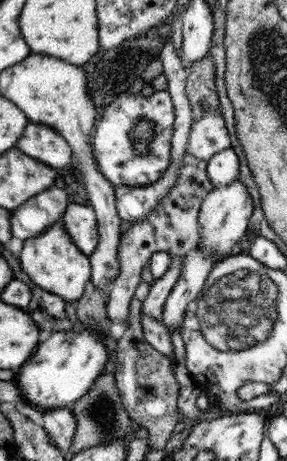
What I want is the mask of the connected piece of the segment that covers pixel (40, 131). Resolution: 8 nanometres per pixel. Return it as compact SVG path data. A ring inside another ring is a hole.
M29 123L18 149L54 169L64 169L72 161L69 142L52 126L40 123Z

